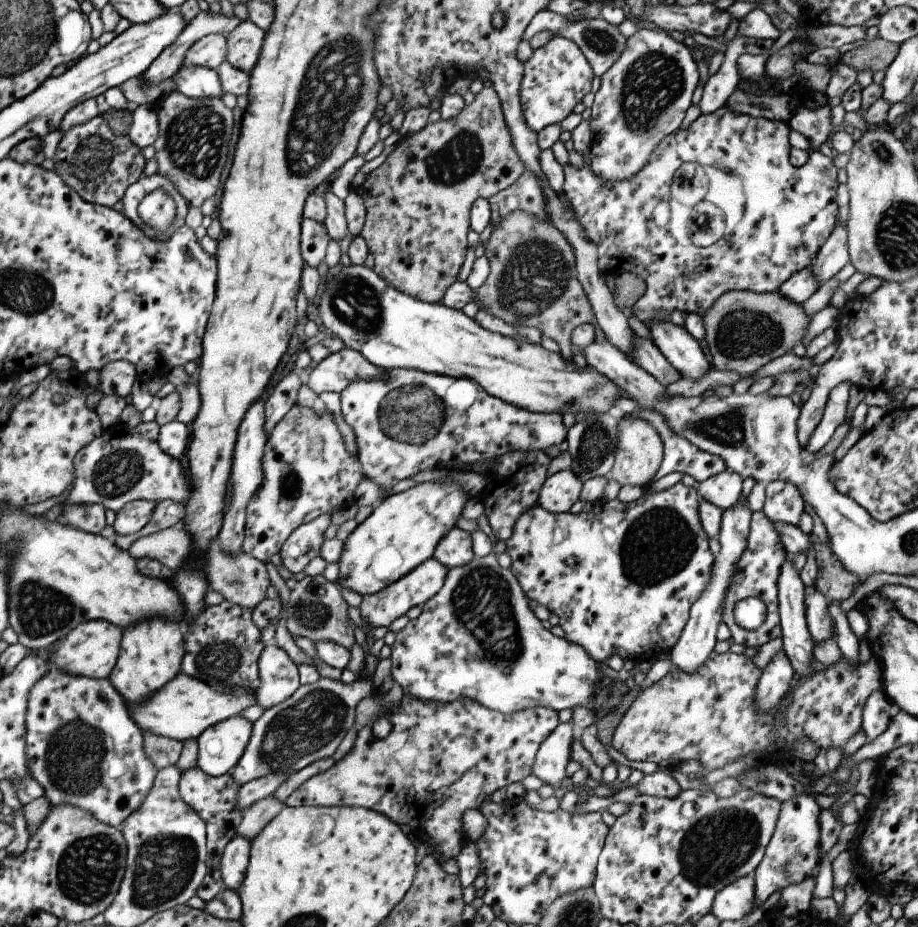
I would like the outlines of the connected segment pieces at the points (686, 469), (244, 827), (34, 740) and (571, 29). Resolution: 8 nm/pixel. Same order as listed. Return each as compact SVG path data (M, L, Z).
M635 409L629 415L637 415L649 424L653 424L660 434L665 451L662 454L659 468L654 474L656 480L669 472L681 472L683 475L688 474L698 483L727 469L725 463L717 455L700 451L688 440L676 437L667 428L663 417L658 412L649 409Z
M269 795L244 808L240 812L241 820L236 826L236 835L251 841L259 835L264 826L283 808L283 805L273 795Z
M45 660L45 662L46 673L39 678L38 681L34 682L33 686L29 689L26 698L24 745L28 772L33 777L33 780L36 780L37 784L39 784L39 786L43 789L44 797L48 800L51 808L59 805L75 807L83 812L88 812L91 816L93 816L93 818L96 818L103 824L119 828L121 821L129 813L138 809L139 803L149 792L156 773L156 768L149 762L148 757L144 753L142 747L142 732L138 725L136 725L134 720L130 717L125 702L123 702L121 695L113 688L108 677L94 679L91 677L70 675L69 673L62 671L57 665L53 665L51 661Z
M547 9L540 10L534 14L534 17L531 18L529 24L525 27L522 38L529 40L531 36L542 30L548 30L550 33L560 35L573 42L583 53L594 76L599 77L619 58L626 43L626 38L621 36L618 28L615 25L607 23L600 17L595 19L580 19L578 21L565 21L557 13L553 13Z

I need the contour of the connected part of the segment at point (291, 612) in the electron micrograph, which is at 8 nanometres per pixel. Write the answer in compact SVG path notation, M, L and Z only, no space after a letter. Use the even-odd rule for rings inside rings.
M322 573L305 575L290 585L289 598L285 610L285 628L291 637L301 637L316 643L329 641L350 650L354 641L353 623L347 618L348 604L341 596L339 586L326 580Z

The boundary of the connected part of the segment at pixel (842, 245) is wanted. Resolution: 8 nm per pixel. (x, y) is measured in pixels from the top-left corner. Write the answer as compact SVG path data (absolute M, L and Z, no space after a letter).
M836 222L831 234L820 246L809 268L816 282L821 284L821 282L834 277L847 263L846 231Z

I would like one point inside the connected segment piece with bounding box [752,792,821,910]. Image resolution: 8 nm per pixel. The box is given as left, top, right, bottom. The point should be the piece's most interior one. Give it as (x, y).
(792, 853)

